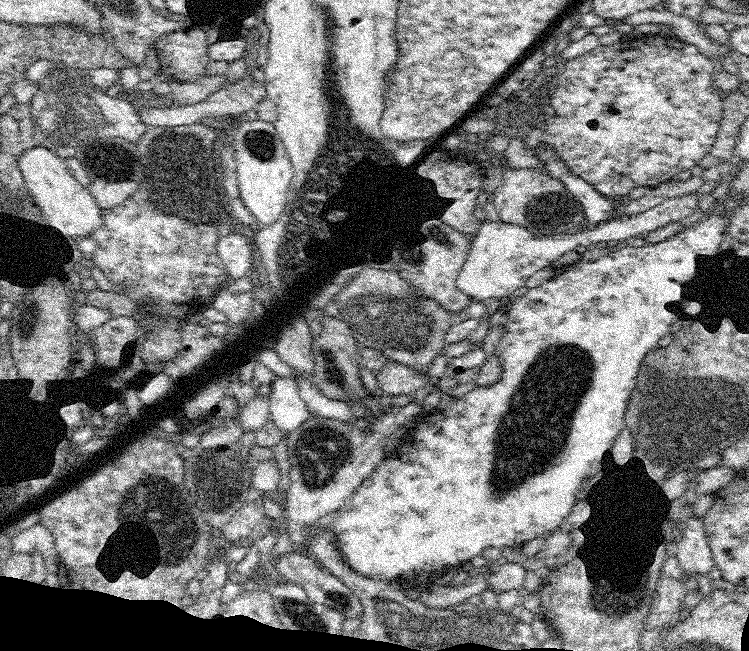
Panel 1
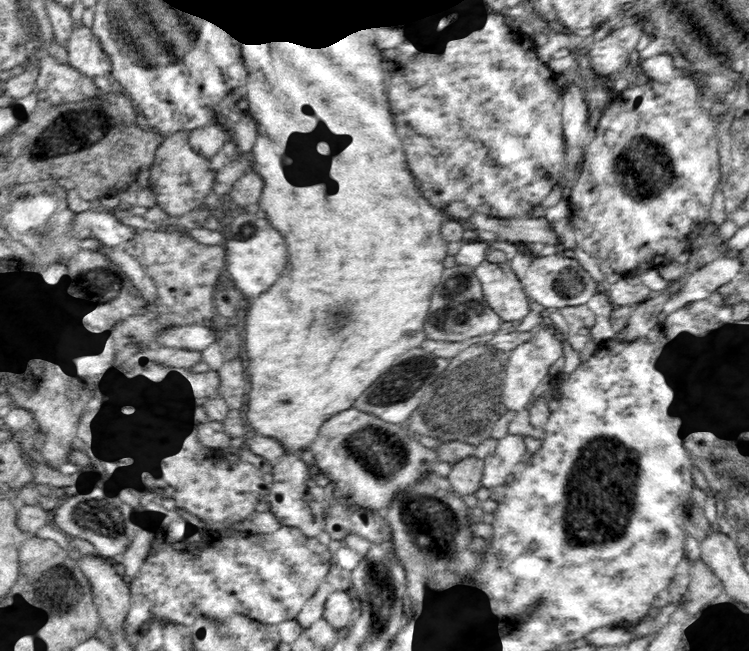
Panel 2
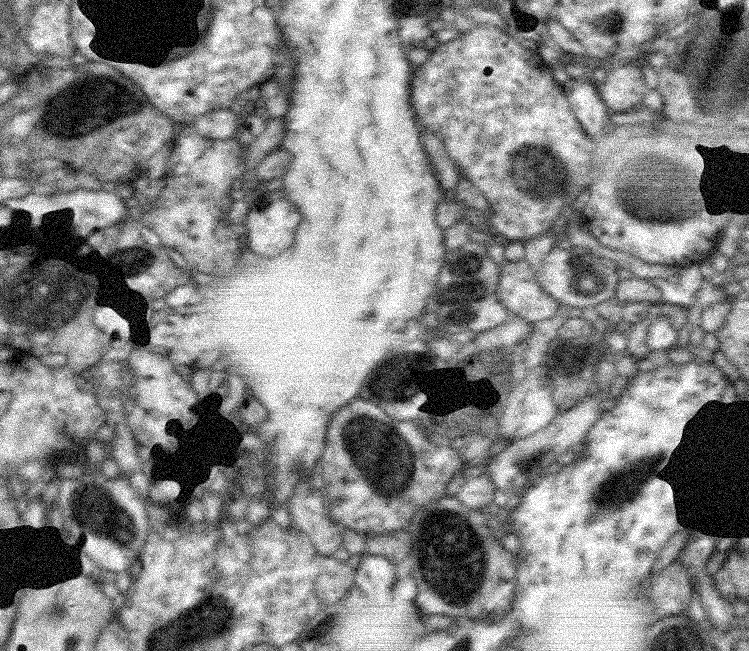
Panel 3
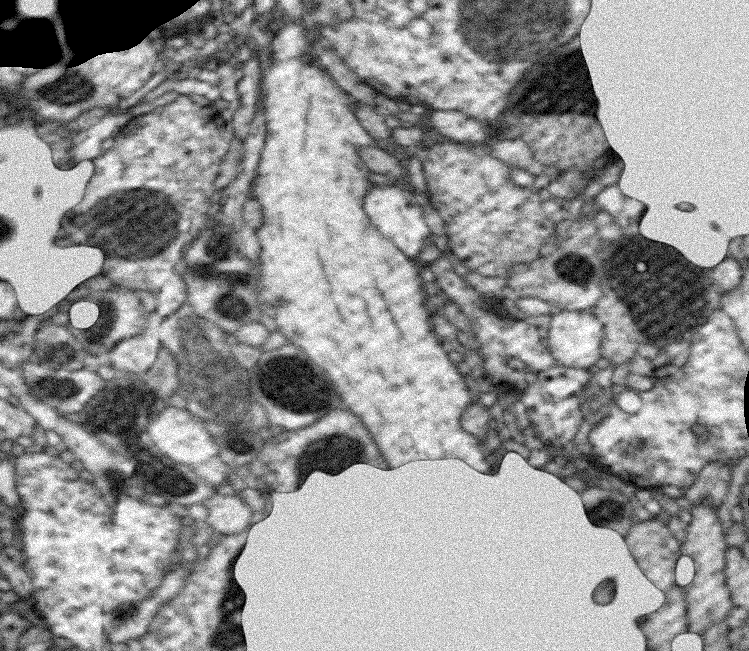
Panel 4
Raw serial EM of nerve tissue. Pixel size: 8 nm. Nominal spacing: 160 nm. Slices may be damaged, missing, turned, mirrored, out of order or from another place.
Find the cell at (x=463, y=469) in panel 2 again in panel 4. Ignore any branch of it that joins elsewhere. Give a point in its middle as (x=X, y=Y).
(x=229, y=515)

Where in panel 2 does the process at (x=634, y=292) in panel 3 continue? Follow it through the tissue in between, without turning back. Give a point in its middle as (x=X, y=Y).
(x=629, y=291)

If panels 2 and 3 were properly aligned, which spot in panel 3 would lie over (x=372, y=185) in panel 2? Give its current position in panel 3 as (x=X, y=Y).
(x=381, y=163)

